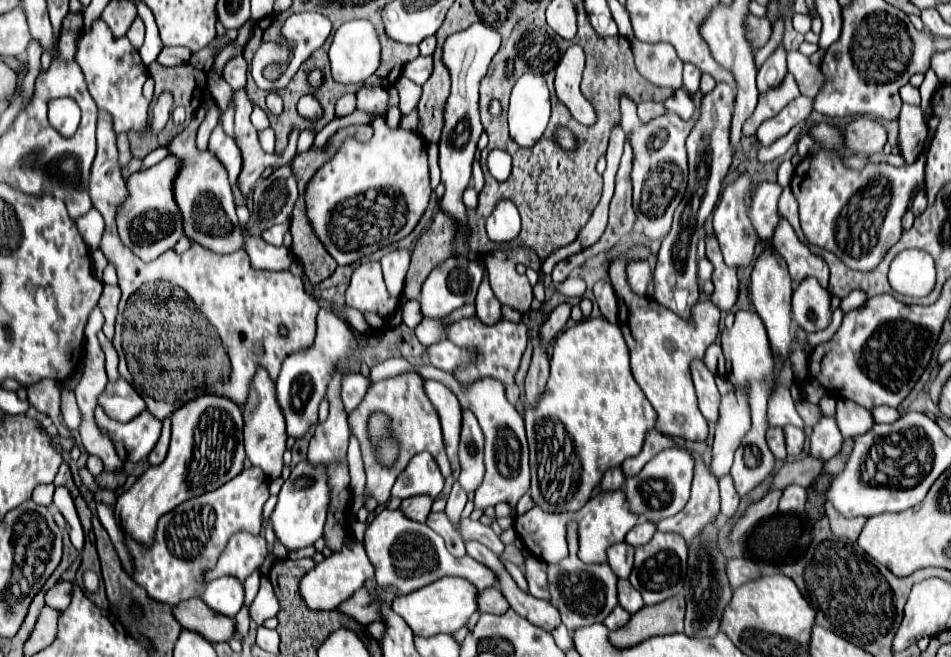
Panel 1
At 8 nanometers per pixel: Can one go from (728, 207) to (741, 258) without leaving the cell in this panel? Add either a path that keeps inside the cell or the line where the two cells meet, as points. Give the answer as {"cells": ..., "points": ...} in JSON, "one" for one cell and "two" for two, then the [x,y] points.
{"cells":"one","points":[[737,233]]}

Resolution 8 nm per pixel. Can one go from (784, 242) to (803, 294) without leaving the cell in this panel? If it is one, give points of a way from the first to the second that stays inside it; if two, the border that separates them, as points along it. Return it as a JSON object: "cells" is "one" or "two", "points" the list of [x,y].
{"cells":"two","points":[[794,287],[797,287],[805,278],[815,277],[819,281],[819,284],[823,288],[827,289]]}

